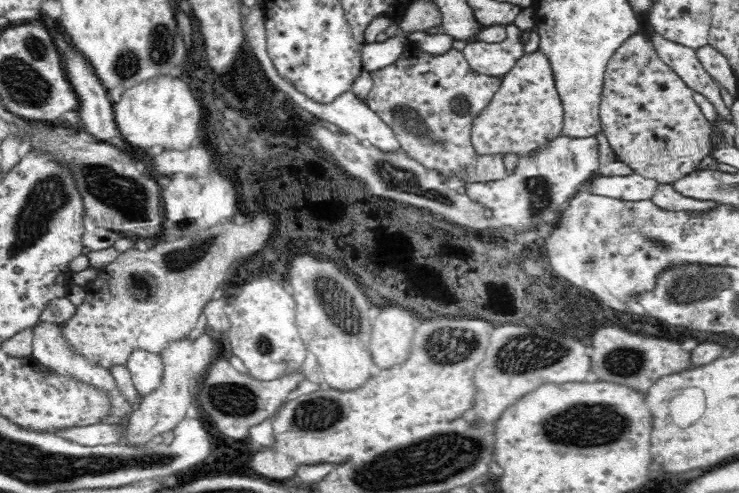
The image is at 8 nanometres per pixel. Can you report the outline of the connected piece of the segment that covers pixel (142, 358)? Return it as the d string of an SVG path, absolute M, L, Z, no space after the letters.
M134 348L124 365L128 368L135 388L139 394L146 394L159 385L162 361L157 354L147 352L143 348Z

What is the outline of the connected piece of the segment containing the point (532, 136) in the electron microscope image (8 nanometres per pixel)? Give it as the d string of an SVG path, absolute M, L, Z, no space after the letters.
M538 48L526 53L520 60L501 77L501 85L492 97L490 104L475 118L471 128L471 144L478 153L518 153L528 154L540 148L548 141L562 135L564 126L564 109L554 80L554 71L550 59Z

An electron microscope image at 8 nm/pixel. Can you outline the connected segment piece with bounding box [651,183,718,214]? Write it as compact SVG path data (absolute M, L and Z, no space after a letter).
M660 183L651 198L651 203L664 212L691 212L692 214L694 212L700 214L700 212L706 212L706 210L718 206L715 202L708 202L707 200L685 198L679 192L676 192L671 184L666 183Z

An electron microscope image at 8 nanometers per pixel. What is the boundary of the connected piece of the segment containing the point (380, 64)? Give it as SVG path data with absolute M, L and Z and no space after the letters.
M402 34L383 42L376 41L363 45L359 54L362 57L363 70L371 73L394 64L404 52L407 42L407 38Z

